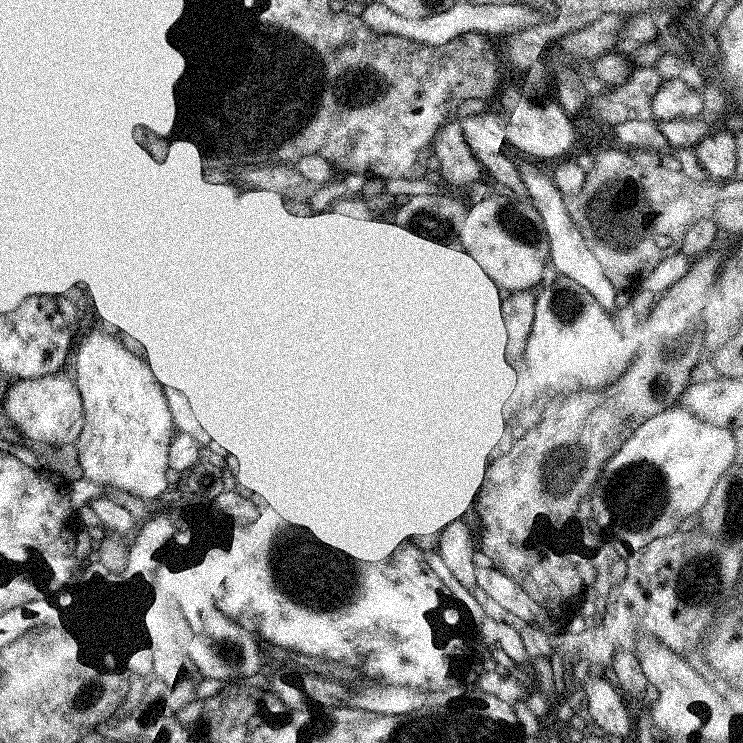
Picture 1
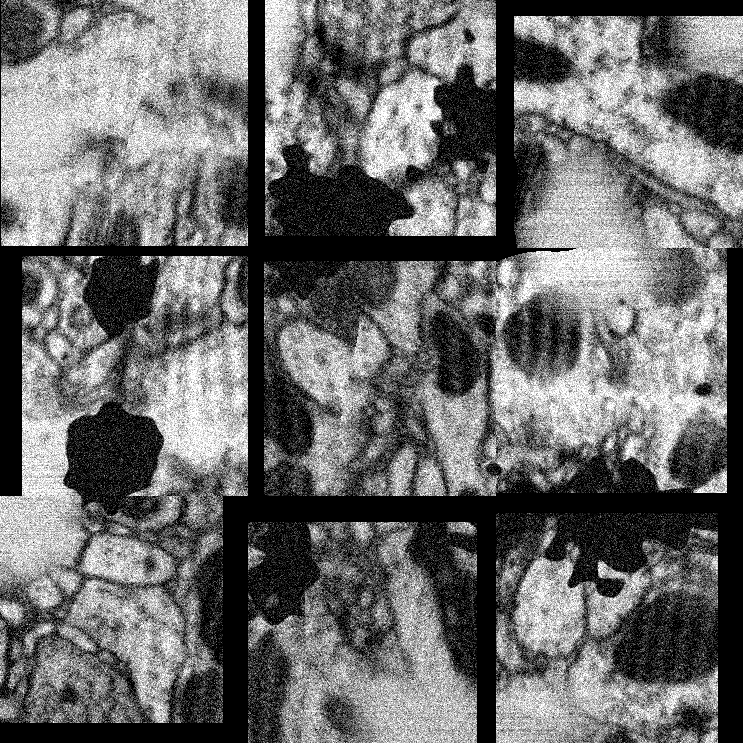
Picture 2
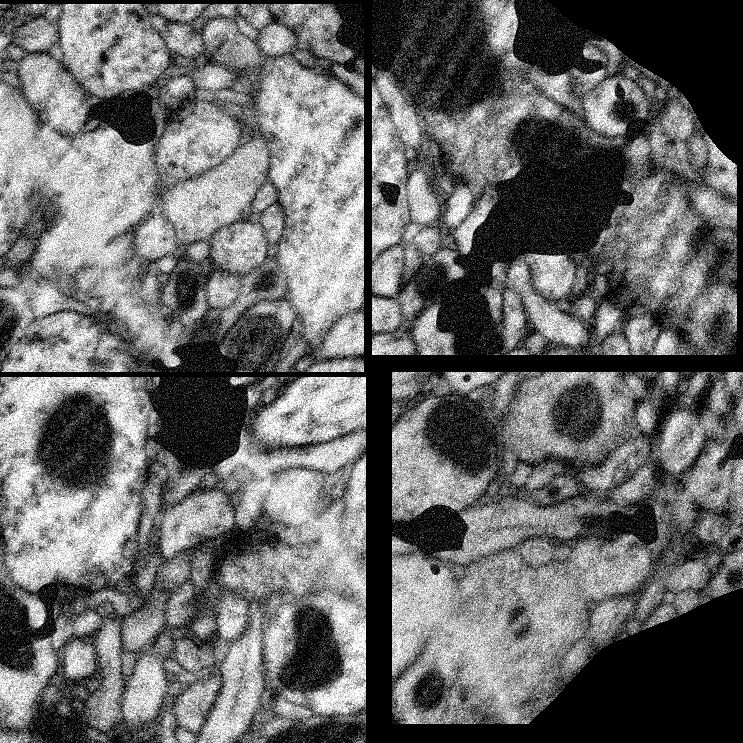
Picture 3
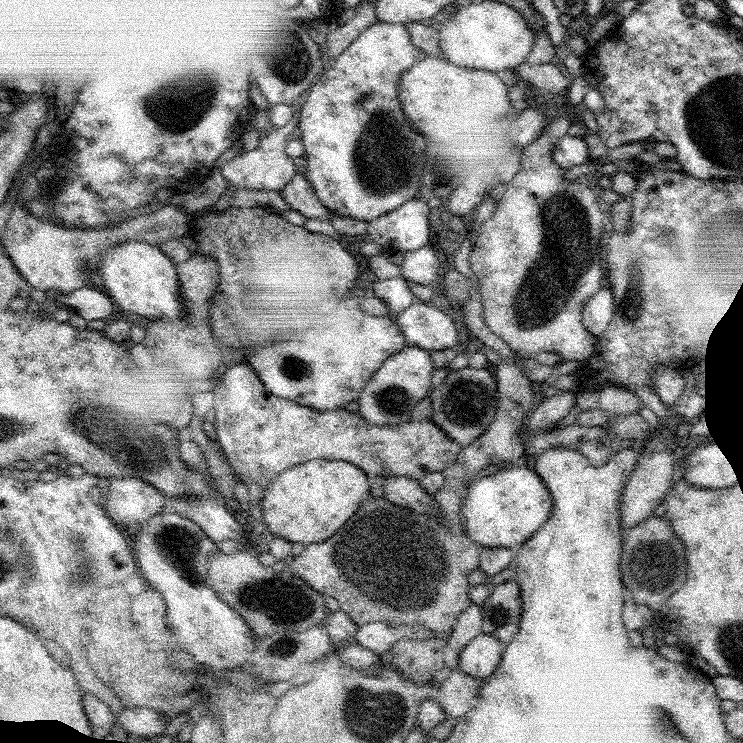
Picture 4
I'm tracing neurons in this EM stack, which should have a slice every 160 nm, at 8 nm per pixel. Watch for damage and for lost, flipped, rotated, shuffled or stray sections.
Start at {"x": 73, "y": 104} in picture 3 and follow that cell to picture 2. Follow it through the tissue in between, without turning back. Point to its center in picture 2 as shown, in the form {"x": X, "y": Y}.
{"x": 676, "y": 656}

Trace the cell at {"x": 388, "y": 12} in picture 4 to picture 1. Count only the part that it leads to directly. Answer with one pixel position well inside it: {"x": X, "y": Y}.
{"x": 27, "y": 335}

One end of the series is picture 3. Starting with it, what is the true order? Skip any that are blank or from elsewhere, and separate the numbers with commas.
3, 1, 4, 2

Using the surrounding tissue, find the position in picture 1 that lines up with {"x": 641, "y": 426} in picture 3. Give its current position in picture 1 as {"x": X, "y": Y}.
{"x": 676, "y": 179}

